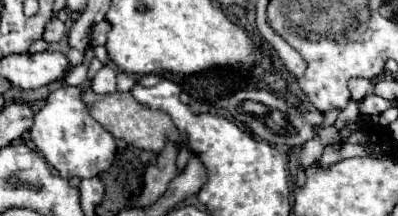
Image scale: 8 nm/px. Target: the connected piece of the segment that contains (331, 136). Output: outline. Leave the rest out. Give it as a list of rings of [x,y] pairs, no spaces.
[[[334,125],[322,129],[313,127],[313,131],[319,135],[324,147],[341,142],[340,131],[336,129]]]

